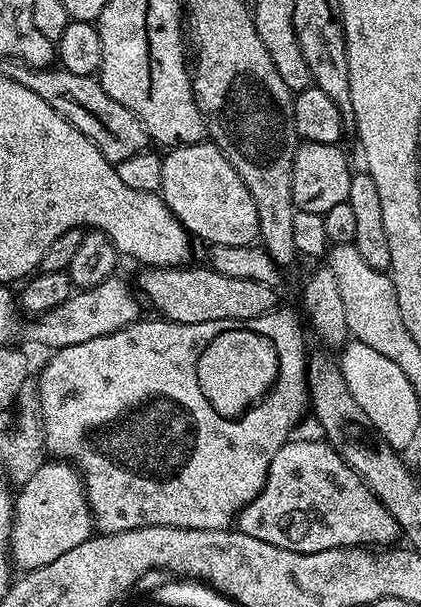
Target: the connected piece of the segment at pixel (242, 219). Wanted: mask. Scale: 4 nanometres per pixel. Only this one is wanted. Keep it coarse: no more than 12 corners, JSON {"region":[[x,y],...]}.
{"region":[[213,141],[167,150],[162,200],[195,240],[251,246],[256,201]]}

